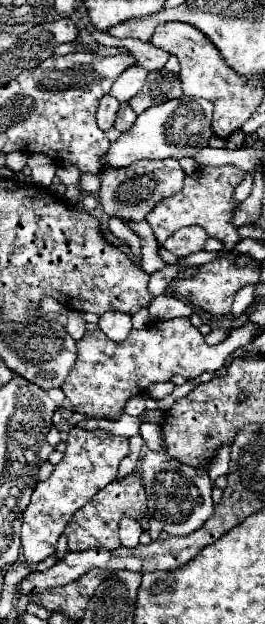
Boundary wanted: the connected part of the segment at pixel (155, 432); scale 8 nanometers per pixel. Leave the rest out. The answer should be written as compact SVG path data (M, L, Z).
M142 423L139 433L150 450L156 452L164 450L163 432L160 426L152 423Z

